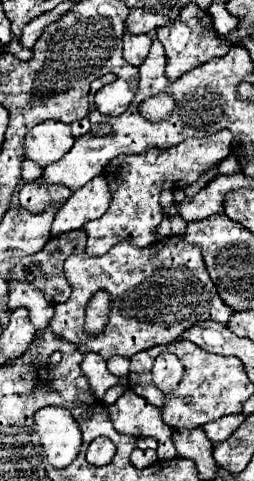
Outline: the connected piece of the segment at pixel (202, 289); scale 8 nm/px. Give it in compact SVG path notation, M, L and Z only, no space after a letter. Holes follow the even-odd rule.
M169 236L147 248L137 248L131 242L119 242L107 254L97 256L97 258L87 256L87 254L69 256L69 260L65 262L65 276L73 292L67 302L55 306L55 314L53 314L55 318L51 320L51 328L57 336L77 344L81 354L95 352L95 354L101 354L105 360L109 360L111 356L131 358L137 352L179 340L181 332L185 332L185 328L191 328L197 322L215 320L215 322L225 324L225 320L229 320L229 316L233 314L233 310L227 304L223 304L223 300L217 296L217 290L207 274L205 262L201 260L201 252L197 252L197 248L193 248L193 244L189 244L181 236ZM99 290L105 290L111 296L109 322L101 334L91 336L85 330L85 308L95 296L95 292Z

